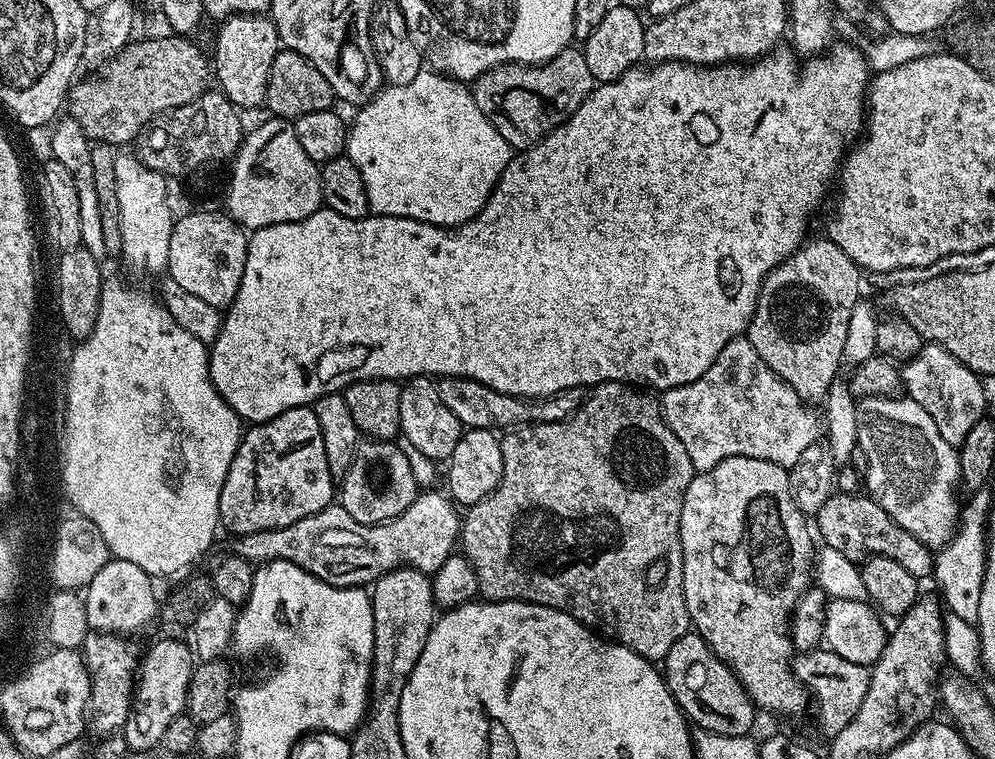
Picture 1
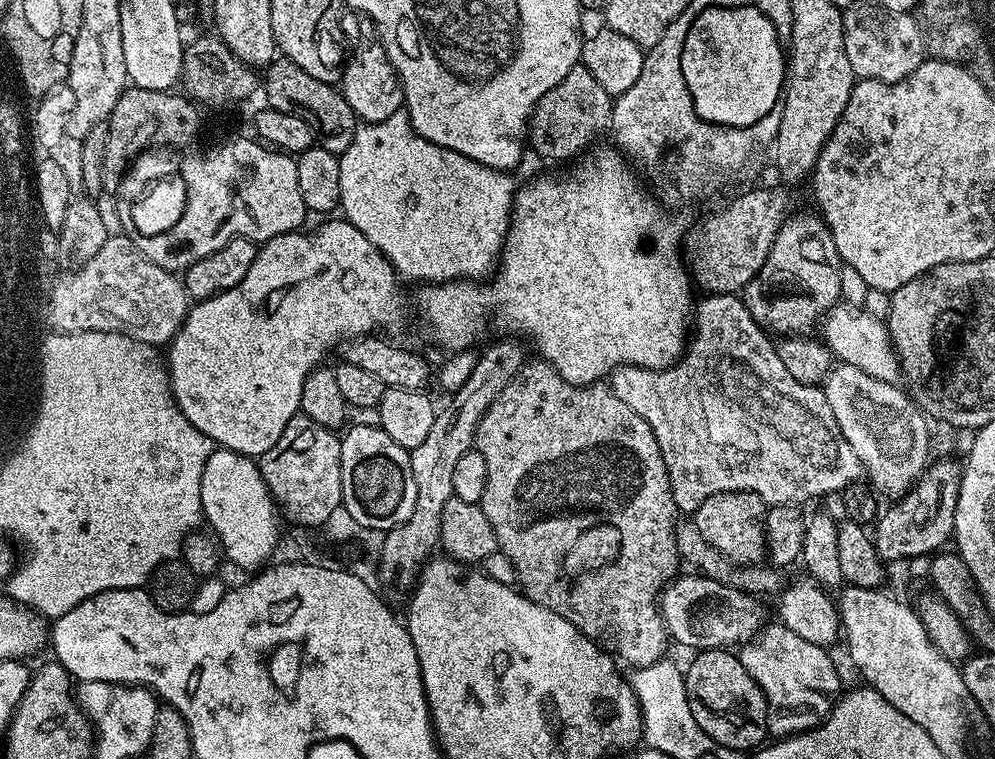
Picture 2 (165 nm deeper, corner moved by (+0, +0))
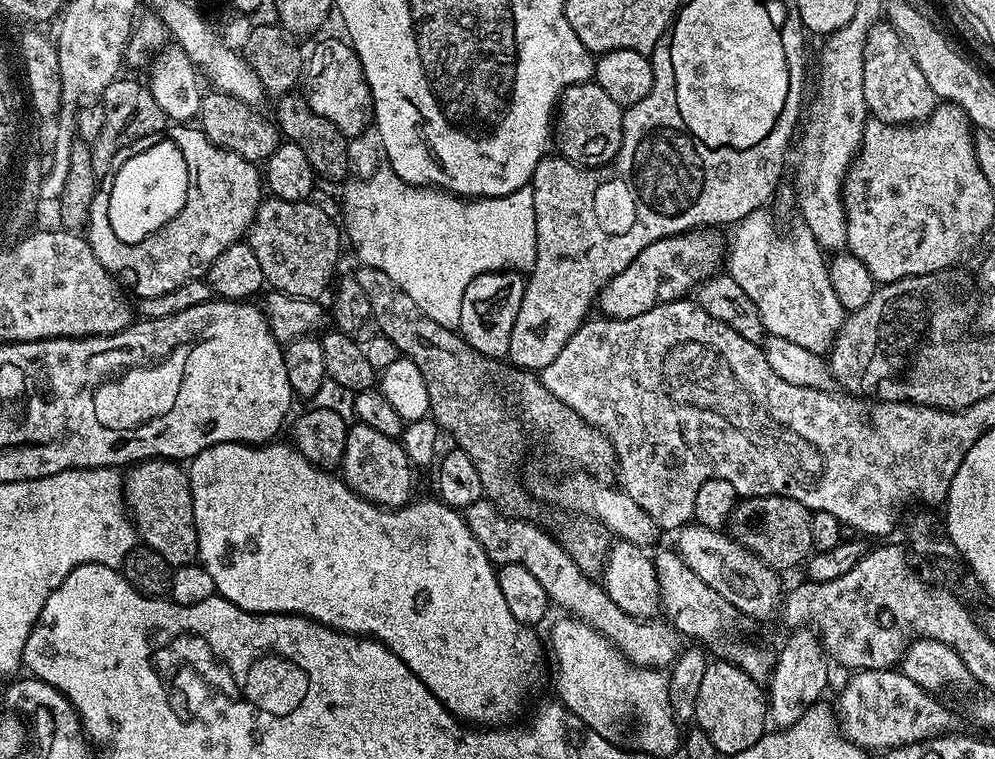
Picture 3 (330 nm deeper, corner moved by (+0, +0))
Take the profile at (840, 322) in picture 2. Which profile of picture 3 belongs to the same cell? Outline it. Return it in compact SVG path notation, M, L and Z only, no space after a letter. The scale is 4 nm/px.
M762 207L739 220L737 224L731 225L732 241L729 244L727 241L726 244L727 275L732 276L734 282L742 286L746 298L754 302L763 331L767 335L786 338L786 342L795 342L797 346L817 354L827 353L836 340L838 330L844 324L846 310L842 302L838 302L834 286L830 286L825 253L807 230L800 230L797 236L787 236L780 232L775 218L768 211L767 207Z

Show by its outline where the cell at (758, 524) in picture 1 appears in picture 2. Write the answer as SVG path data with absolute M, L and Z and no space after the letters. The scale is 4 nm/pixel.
M719 492L698 506L694 523L702 538L720 551L722 556L727 556L733 565L756 566L766 556L765 513L764 501L752 492Z

